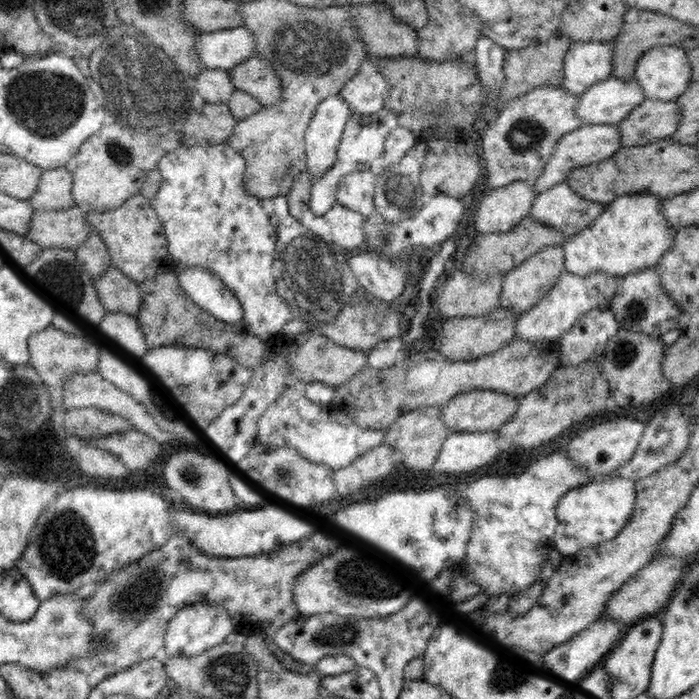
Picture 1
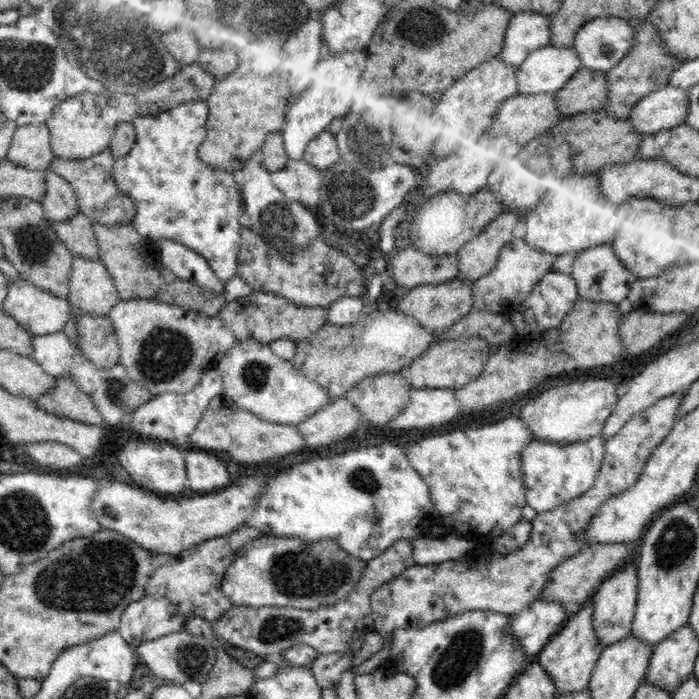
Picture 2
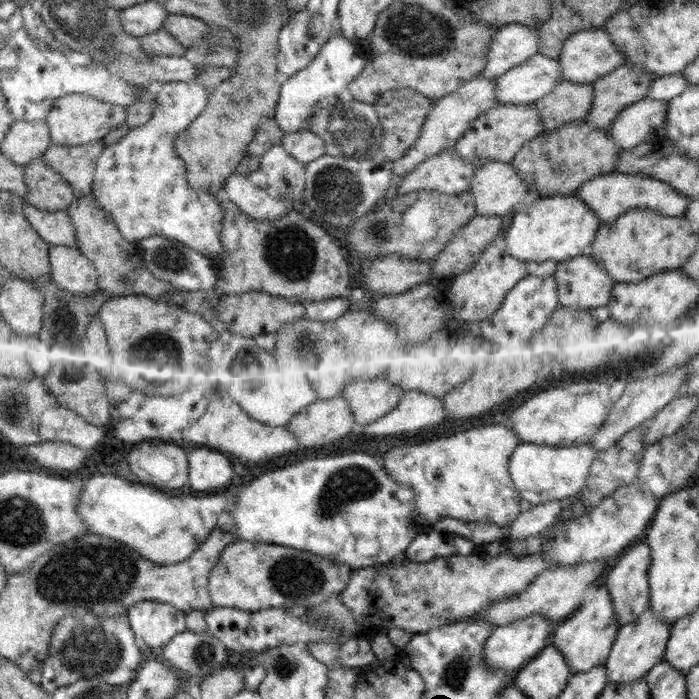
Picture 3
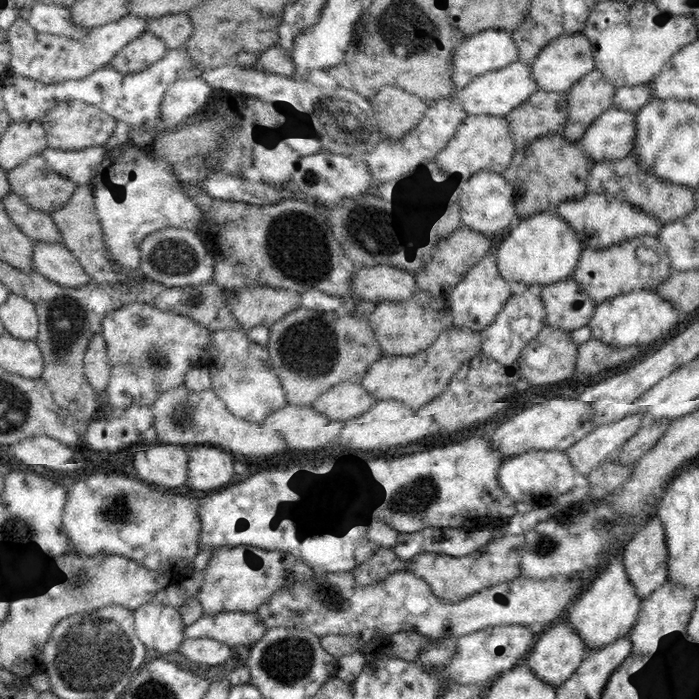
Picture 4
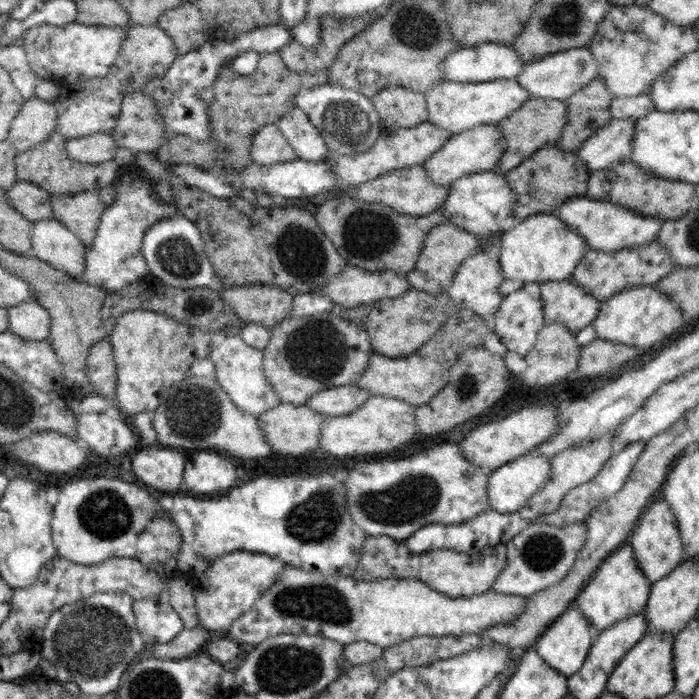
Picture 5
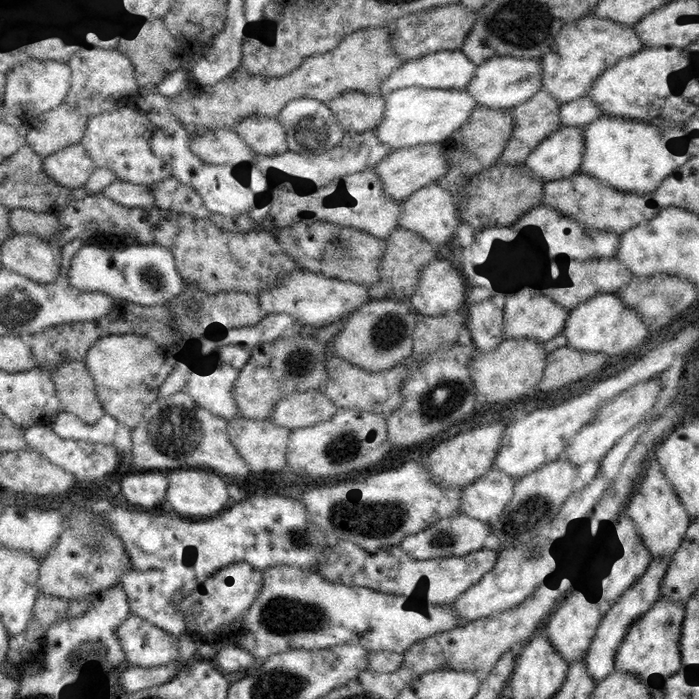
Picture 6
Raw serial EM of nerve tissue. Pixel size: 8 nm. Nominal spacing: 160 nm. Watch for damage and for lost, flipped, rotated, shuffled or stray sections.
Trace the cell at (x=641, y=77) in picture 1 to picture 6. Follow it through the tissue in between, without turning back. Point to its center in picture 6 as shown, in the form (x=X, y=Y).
(x=505, y=82)

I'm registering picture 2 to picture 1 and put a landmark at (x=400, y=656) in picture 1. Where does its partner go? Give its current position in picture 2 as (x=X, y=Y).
(x=344, y=648)

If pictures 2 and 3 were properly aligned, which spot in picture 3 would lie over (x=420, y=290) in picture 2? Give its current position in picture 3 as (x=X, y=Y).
(x=409, y=288)

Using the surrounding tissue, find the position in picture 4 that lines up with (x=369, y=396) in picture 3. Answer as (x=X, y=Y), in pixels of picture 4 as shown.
(x=354, y=400)

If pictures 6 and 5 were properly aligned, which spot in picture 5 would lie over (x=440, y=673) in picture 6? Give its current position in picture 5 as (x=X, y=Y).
(x=445, y=668)

